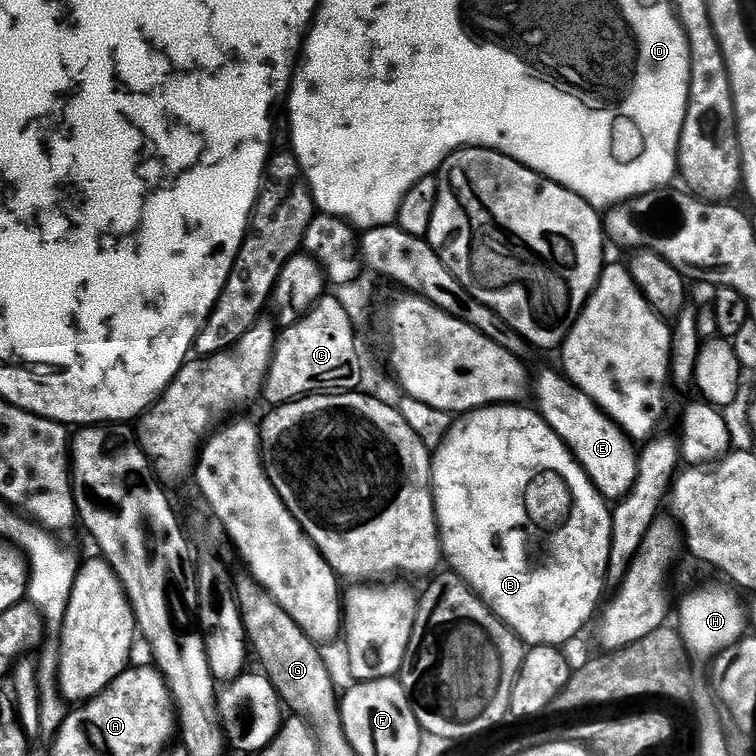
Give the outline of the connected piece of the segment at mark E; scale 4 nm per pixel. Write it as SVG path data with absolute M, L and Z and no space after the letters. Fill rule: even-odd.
M559 371L541 374L534 388L538 390L538 411L544 420L572 449L576 461L586 470L600 495L609 502L619 502L634 487L639 476L638 448L628 435L593 402L582 389Z

